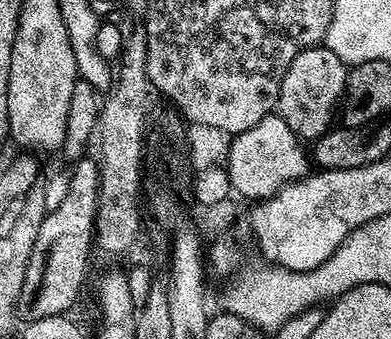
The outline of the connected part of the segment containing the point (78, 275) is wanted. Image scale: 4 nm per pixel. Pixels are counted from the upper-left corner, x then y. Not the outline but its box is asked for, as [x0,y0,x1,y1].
[23,159,100,317]

